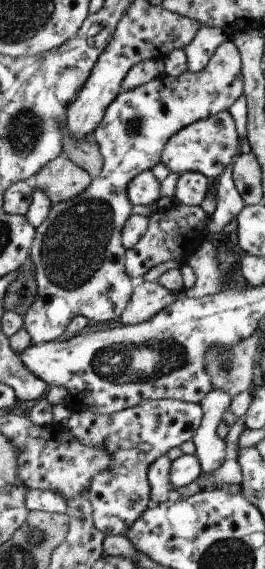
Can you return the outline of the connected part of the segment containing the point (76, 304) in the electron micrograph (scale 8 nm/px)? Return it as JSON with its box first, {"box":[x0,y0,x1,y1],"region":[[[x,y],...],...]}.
{"box":[24,38,242,344],"region":[[[228,38],[216,47],[208,63],[200,71],[184,71],[180,77],[162,75],[140,87],[123,90],[107,109],[102,123],[94,135],[104,156],[102,173],[93,178],[86,192],[72,200],[54,204],[48,219],[37,229],[30,257],[37,269],[38,299],[24,316],[25,328],[30,332],[33,344],[48,344],[62,337],[71,321],[78,316],[110,323],[122,317],[131,303],[137,282],[127,272],[127,249],[123,242],[123,229],[132,217],[134,204],[129,197],[131,181],[141,173],[154,169],[163,161],[168,142],[187,125],[227,110],[242,95],[242,76],[238,47]]]}

